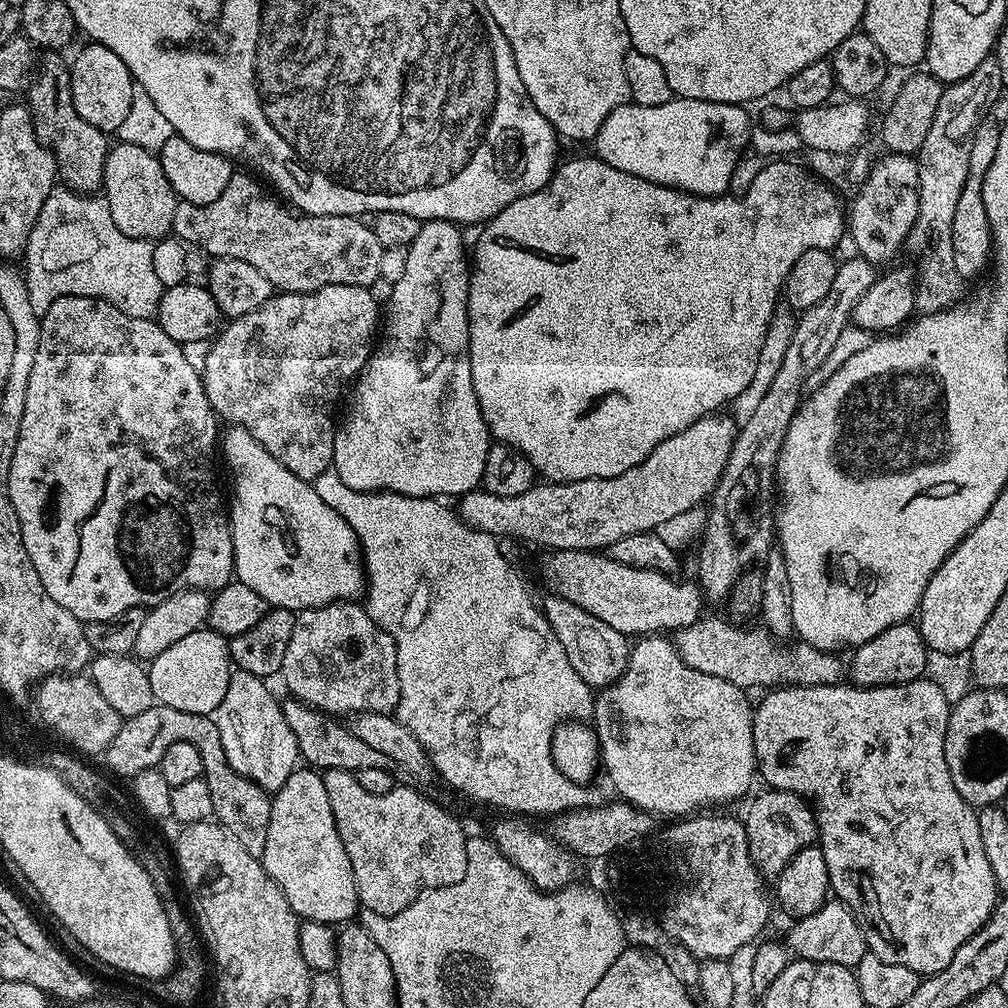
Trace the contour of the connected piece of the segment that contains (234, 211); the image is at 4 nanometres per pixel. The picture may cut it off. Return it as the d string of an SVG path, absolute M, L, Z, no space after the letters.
M240 170L233 171L230 186L222 190L222 198L214 198L214 202L206 206L180 200L174 210L172 232L189 245L197 244L202 251L209 252L209 257L225 256L238 258L242 262L250 262L250 266L254 266L254 270L262 270L262 274L266 274L266 278L281 293L313 292L322 290L322 286L338 286L339 284L368 288L372 286L372 283L380 280L382 254L385 248L375 236L372 226L367 223L364 225L365 221L355 216L297 214L285 207L255 175L252 176L247 176Z

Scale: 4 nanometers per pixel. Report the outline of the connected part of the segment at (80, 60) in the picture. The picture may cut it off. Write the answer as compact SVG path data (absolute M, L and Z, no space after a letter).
M95 42L85 45L85 48L70 60L74 110L78 110L78 114L82 114L86 122L90 122L90 126L98 126L98 130L112 134L120 129L122 122L126 122L126 114L130 114L134 81L126 62L122 62L122 58L114 54L114 50Z

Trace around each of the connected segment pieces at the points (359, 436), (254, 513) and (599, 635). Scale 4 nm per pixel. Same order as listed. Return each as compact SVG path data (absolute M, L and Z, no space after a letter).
M448 220L423 221L418 236L407 247L406 271L396 284L391 285L388 296L388 317L382 320L382 335L373 347L371 356L364 364L364 369L354 381L356 393L352 396L352 409L348 412L348 421L337 431L334 438L332 468L350 486L359 492L397 492L403 496L431 496L433 498L459 498L481 487L486 470L486 454L490 447L490 433L482 418L478 406L478 394L474 394L474 378L470 374L470 330L468 329L468 278L470 260L464 256L464 240L460 237L461 229Z
M235 426L227 429L229 432L222 436L222 460L228 463L228 468L232 471L232 504L230 500L230 511L228 512L228 528L232 531L232 549L234 550L234 576L235 579L242 581L246 586L250 586L250 590L254 590L260 595L271 607L289 608L290 611L297 613L305 608L321 608L327 604L338 604L341 602L352 602L357 599L356 596L365 591L366 573L364 571L364 561L362 559L362 549L360 540L354 534L354 530L346 522L346 518L342 518L334 510L330 510L330 506L326 506L326 502L322 502L322 498L318 498L315 487L309 481L298 478L294 474L290 474L290 470L286 470L286 466L282 466L282 462L278 462L278 458L274 458L274 454L270 454L266 449L257 442L254 437L245 430L245 428L237 428Z
M548 594L544 604L542 600L542 611L544 617L552 624L558 642L562 642L562 650L566 650L566 658L570 658L570 666L574 666L574 670L578 674L578 678L582 678L582 682L589 684L593 690L607 688L609 684L616 683L616 679L626 670L630 651L629 637L614 630L614 626L606 626L606 622L602 622L602 618L594 618L594 614L582 610L582 606L574 606L574 602L566 602L566 598L555 594Z

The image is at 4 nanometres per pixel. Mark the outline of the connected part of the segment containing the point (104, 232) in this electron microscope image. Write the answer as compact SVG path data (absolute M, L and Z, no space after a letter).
M63 186L57 187L46 198L46 202L42 206L42 214L38 214L38 222L34 222L34 230L28 239L27 249L22 257L23 263L28 263L26 267L26 279L29 285L36 286L40 276L60 276L60 280L64 284L104 284L104 288L110 294L110 299L114 307L122 310L130 318L142 318L143 320L153 319L160 310L160 296L165 288L158 282L158 274L154 274L154 258L152 257L151 240L139 240L138 238L130 238L126 234L122 234L122 230L118 230L118 226L114 226L114 218L110 218L110 210L108 209L108 201L100 194L85 194L82 192L74 192L71 188Z

